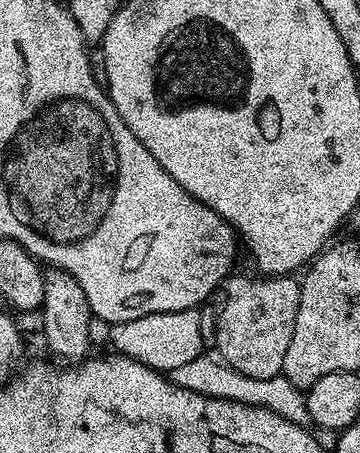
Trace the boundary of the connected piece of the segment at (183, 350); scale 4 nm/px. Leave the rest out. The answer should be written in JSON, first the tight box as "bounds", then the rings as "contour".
{"bounds":[108,308,205,375],"contour":[[[199,308],[186,311],[166,311],[154,315],[142,315],[138,319],[126,319],[111,326],[108,341],[121,357],[129,357],[151,369],[159,369],[171,375],[176,367],[185,366],[205,352],[204,325],[200,322]]]}

